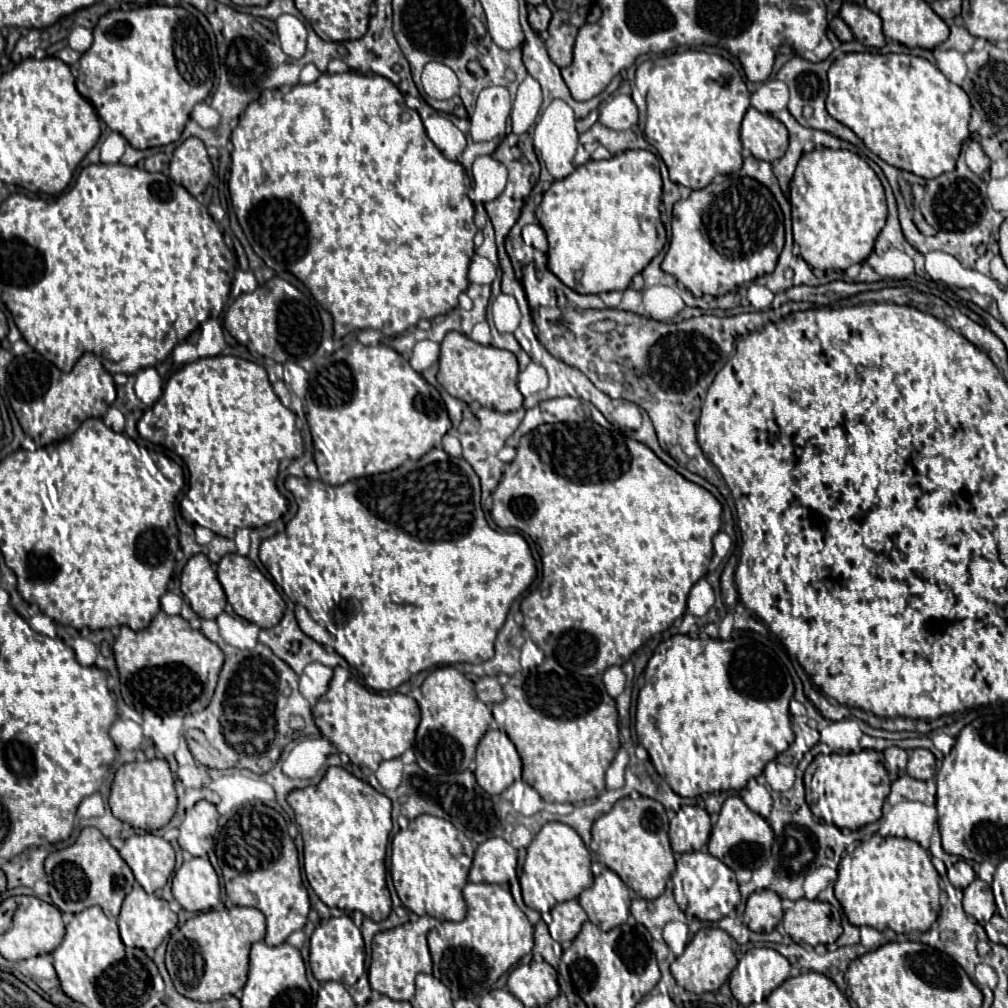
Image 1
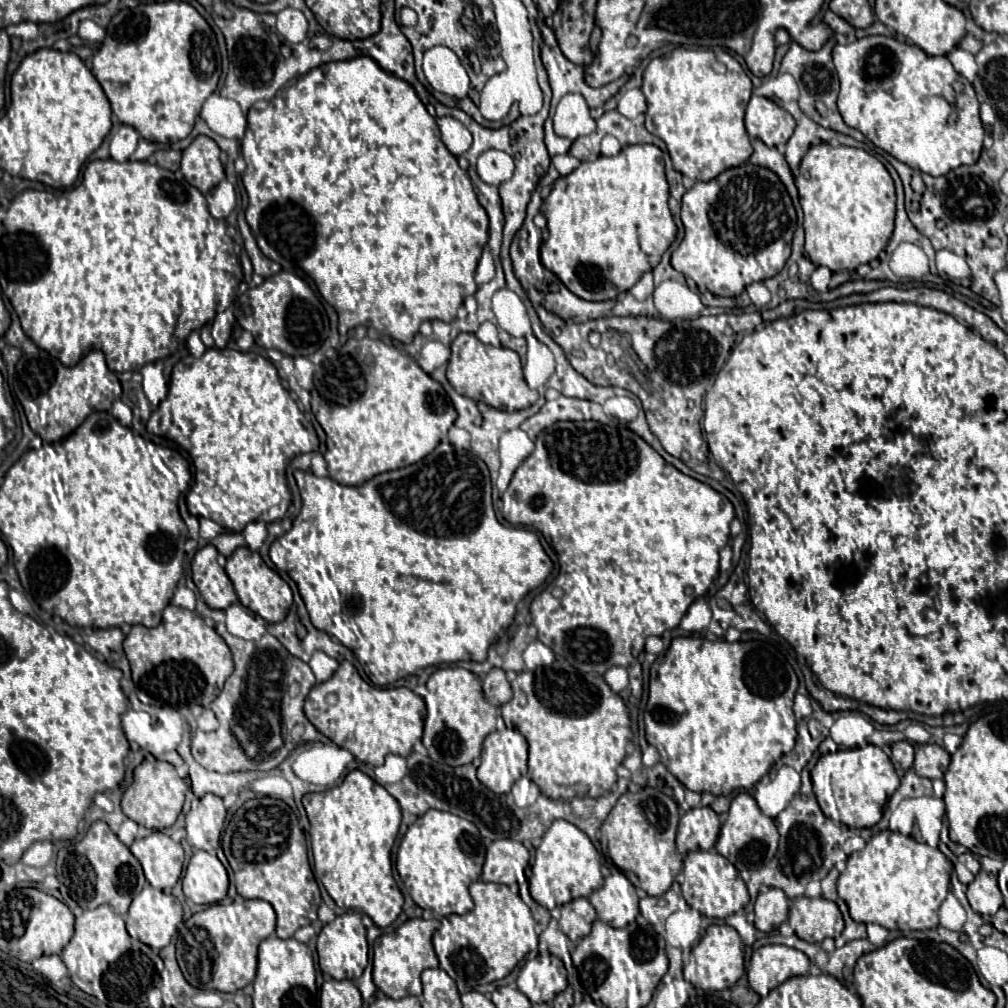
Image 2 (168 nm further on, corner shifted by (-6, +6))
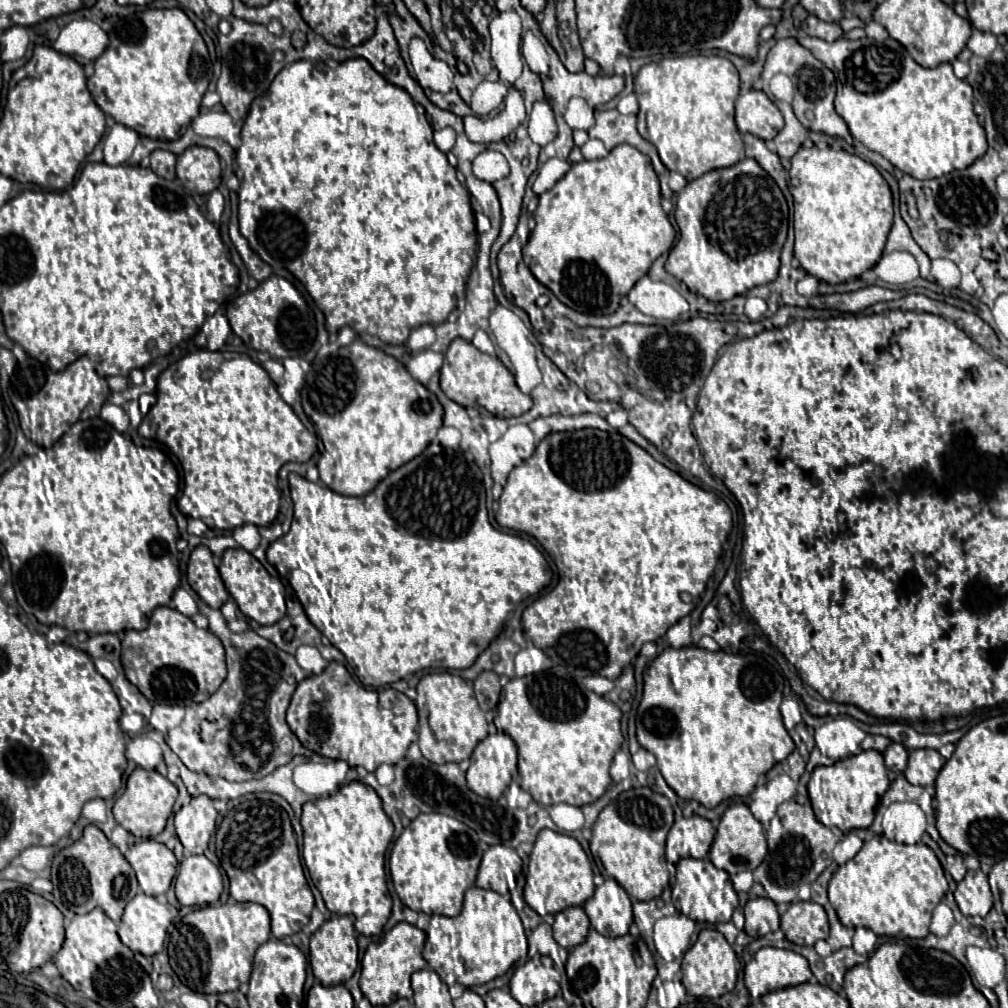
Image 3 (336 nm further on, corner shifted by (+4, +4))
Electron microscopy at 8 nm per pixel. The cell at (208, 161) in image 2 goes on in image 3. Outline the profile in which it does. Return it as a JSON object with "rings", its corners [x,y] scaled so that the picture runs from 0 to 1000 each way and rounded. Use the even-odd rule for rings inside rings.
{"rings":[[[188,145],[175,159],[175,175],[179,177],[185,188],[194,192],[208,192],[212,187],[218,185],[218,157],[210,147]]]}

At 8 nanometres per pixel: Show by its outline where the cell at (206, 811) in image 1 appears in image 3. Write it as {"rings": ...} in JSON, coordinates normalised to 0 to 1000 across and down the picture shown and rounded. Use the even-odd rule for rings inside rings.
{"rings":[[[194,790],[173,810],[175,827],[187,847],[202,847],[214,823],[214,802],[206,790]]]}

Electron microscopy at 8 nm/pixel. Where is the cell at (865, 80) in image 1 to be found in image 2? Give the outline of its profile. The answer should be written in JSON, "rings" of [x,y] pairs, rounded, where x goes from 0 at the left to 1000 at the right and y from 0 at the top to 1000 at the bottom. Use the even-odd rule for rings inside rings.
{"rings":[[[859,36],[849,42],[829,44],[825,58],[833,77],[831,107],[837,121],[853,129],[871,147],[923,175],[937,175],[954,163],[966,163],[970,159],[976,141],[972,103],[964,83],[946,69],[938,56],[921,56],[911,46],[889,38]]]}

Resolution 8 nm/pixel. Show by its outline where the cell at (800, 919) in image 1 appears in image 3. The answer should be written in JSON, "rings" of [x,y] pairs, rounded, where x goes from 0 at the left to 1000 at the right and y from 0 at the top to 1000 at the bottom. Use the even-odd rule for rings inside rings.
{"rings":[[[788,893],[774,911],[780,931],[794,938],[808,938],[810,933],[821,931],[823,919],[817,901],[810,895]]]}

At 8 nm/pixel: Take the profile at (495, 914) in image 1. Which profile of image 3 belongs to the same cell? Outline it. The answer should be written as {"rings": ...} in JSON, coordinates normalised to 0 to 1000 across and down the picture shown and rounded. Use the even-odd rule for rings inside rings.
{"rings":[[[468,879],[460,887],[460,901],[454,909],[429,909],[419,948],[442,976],[468,980],[502,966],[522,944],[522,927],[508,895],[490,883]]]}

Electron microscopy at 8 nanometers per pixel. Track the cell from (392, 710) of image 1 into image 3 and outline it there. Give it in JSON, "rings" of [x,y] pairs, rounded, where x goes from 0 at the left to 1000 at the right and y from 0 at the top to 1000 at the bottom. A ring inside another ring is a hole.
{"rings":[[[327,657],[319,669],[306,671],[296,679],[284,708],[284,716],[304,742],[321,748],[323,752],[335,752],[347,760],[361,760],[365,766],[371,766],[377,758],[393,758],[403,748],[405,740],[413,736],[415,706],[411,696],[399,687],[391,683],[361,683],[337,657]]]}

